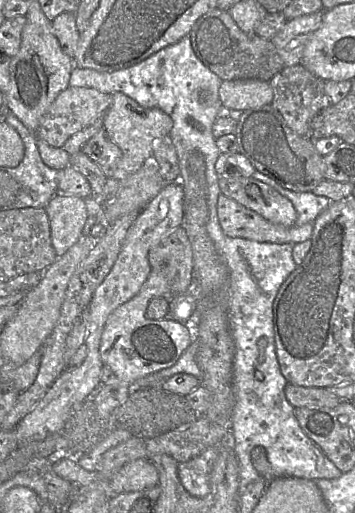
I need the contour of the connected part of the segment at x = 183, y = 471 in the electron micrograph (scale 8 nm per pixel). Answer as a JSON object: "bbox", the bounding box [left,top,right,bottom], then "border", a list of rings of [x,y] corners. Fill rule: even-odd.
{"bbox":[178,448,216,497],"border":[[[216,448],[183,463],[178,463],[178,477],[184,489],[197,497],[207,496],[211,491],[210,475],[216,459]]]}

